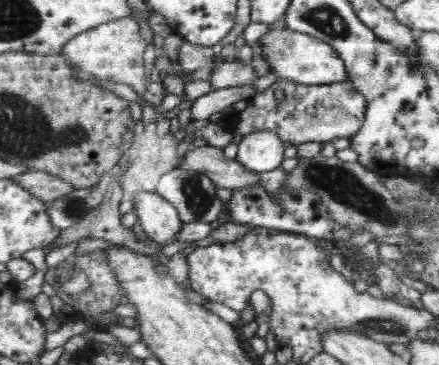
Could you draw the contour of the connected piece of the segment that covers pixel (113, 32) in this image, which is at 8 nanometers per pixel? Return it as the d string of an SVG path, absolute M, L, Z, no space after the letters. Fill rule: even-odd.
M132 16L118 17L111 21L104 21L94 28L81 32L70 39L62 48L61 55L67 59L70 66L82 71L88 71L100 80L114 81L132 86L140 97L146 96L150 105L158 107L164 96L148 96L146 80L148 75L144 73L144 53L148 42L140 36L140 26Z

